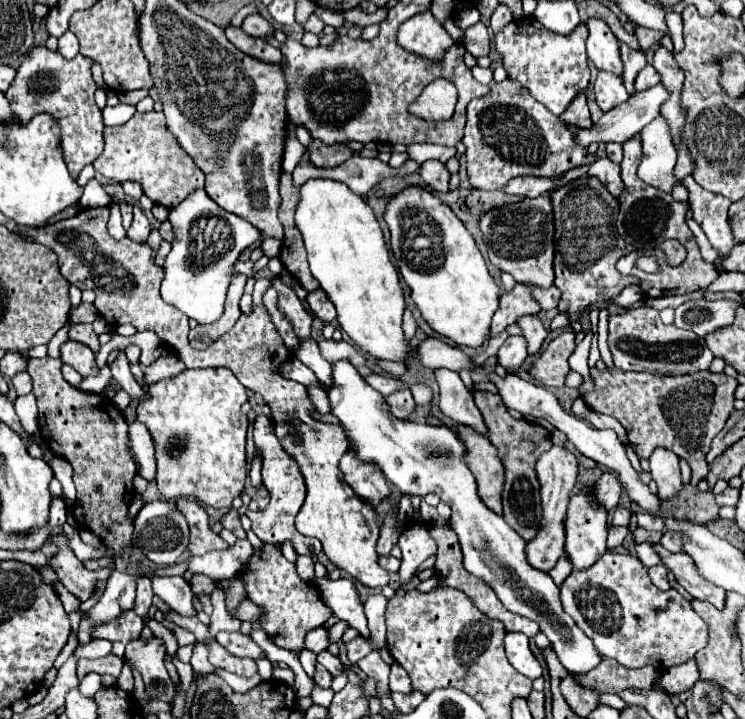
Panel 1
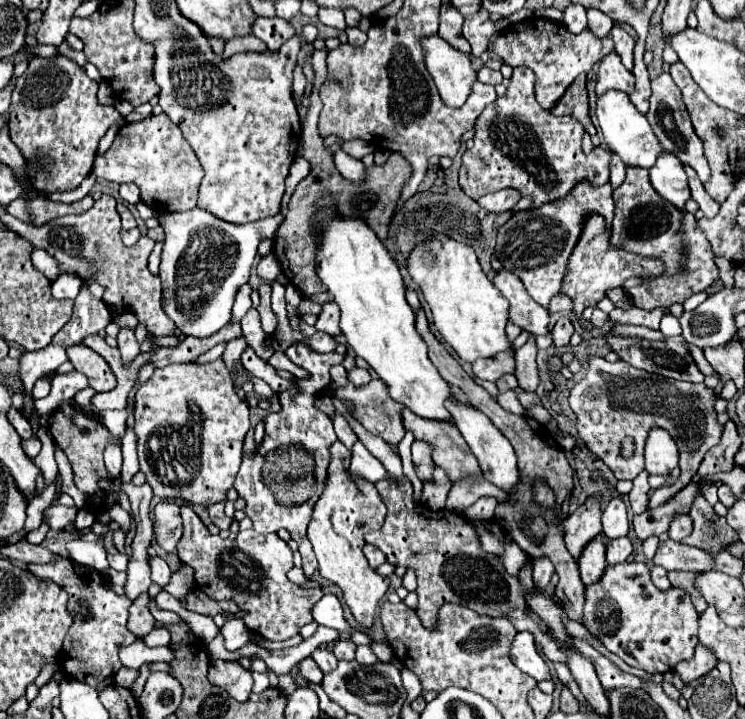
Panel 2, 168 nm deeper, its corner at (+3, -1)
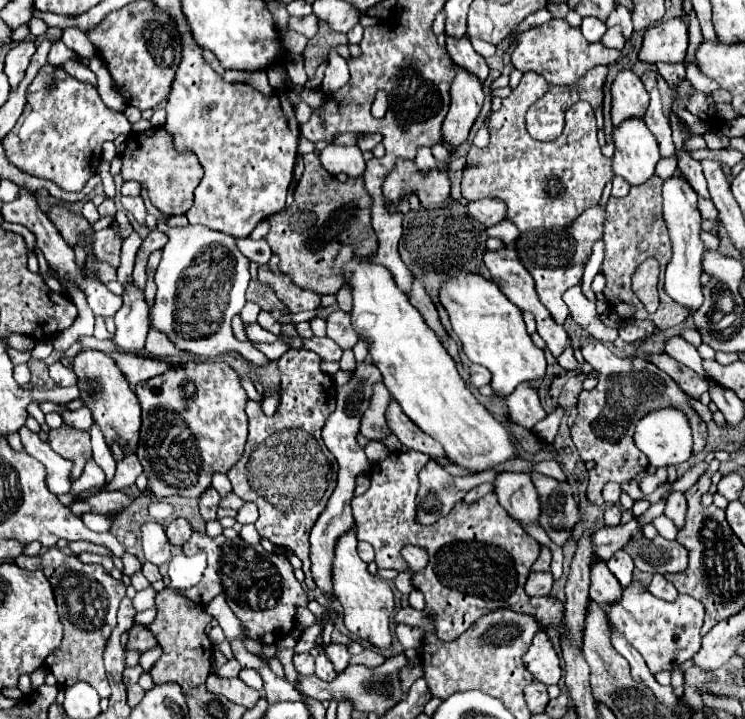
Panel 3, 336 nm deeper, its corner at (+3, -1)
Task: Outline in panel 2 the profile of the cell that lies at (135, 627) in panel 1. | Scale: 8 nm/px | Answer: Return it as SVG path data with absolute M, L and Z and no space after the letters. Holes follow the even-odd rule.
M59 556L55 564L33 564L33 574L43 580L53 580L69 594L67 610L73 616L73 626L67 632L63 656L59 658L63 672L91 686L97 686L105 678L111 678L121 668L119 650L137 640L135 634L127 630L127 610L131 606L131 600L119 596L101 576L101 572L75 564L65 556Z

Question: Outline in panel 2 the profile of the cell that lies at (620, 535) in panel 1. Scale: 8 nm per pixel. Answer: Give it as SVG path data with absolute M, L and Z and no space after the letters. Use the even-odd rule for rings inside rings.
M615 538L615 540L607 540L607 562L615 564L615 562L625 562L627 556L633 552L629 538Z

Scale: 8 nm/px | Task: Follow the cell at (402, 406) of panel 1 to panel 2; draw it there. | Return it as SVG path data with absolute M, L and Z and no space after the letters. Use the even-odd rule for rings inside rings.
M371 380L365 386L355 388L353 384L347 384L343 388L335 388L335 394L345 402L351 400L355 404L355 414L365 430L369 430L375 436L381 436L389 444L401 442L405 428L403 428L403 408L399 402L395 402L389 394L383 382Z

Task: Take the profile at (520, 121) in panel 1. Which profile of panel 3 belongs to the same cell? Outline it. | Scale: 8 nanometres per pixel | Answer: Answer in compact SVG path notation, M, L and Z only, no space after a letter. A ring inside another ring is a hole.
M525 72L519 86L511 92L509 98L503 100L499 112L491 114L487 120L487 128L491 134L491 144L485 150L471 148L467 154L467 166L463 170L461 194L467 202L481 198L499 198L507 204L505 220L513 222L521 232L541 232L547 228L569 228L579 214L591 206L597 206L603 194L605 184L611 180L611 160L601 154L597 142L597 124L593 116L593 108L587 102L577 102L569 108L565 118L563 134L553 142L537 142L525 130L525 112L531 104L535 104L547 92L547 80L535 72Z

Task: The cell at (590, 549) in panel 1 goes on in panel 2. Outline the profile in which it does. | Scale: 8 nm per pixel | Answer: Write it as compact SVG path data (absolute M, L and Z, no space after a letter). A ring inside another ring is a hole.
M599 534L599 538L595 538L595 542L589 542L583 548L583 554L577 560L579 564L579 572L581 572L581 580L585 586L597 582L607 566L605 562L605 538Z

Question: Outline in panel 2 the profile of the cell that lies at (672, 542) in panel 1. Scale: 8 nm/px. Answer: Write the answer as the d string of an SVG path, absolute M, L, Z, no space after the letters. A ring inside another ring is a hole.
M677 516L677 518L671 522L669 538L675 540L675 542L681 542L681 538L685 538L689 532L691 532L691 518L689 518L689 516Z

